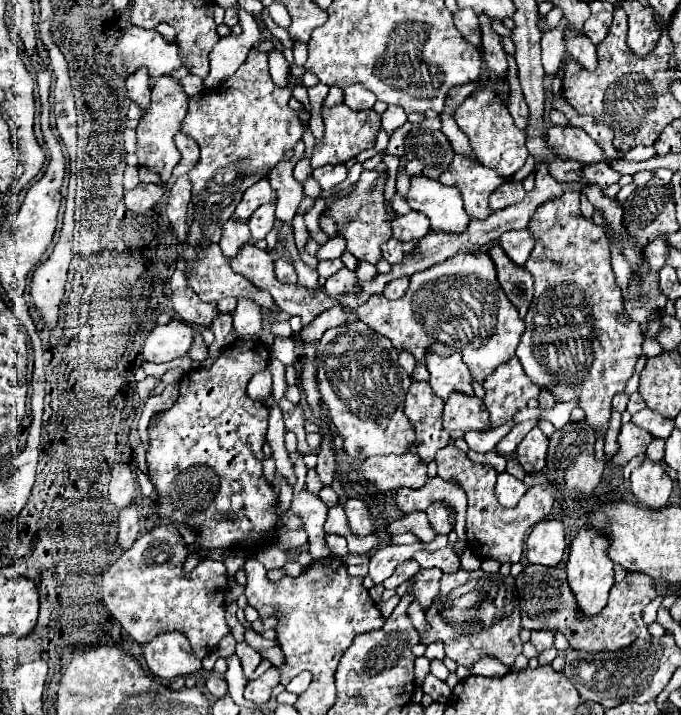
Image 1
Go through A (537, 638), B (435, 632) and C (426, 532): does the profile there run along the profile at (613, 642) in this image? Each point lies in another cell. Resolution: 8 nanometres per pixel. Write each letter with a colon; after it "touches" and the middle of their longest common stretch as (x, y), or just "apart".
A: touches (544, 629)
B: touches (518, 603)
C: apart

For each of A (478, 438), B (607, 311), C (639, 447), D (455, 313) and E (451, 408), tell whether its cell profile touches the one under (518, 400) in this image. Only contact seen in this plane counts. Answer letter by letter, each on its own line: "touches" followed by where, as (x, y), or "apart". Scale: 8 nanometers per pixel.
A: touches (500, 425)
B: touches (526, 373)
C: apart
D: touches (496, 367)
E: touches (488, 413)

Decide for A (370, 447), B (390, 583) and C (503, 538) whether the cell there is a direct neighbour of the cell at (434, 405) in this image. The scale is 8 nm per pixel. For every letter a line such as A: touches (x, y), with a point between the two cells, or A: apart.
A: touches (406, 415)
B: apart
C: touches (439, 449)

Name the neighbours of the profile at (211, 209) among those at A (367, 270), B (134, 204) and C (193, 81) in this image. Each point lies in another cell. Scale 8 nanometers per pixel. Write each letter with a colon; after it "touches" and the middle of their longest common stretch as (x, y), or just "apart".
A: apart
B: apart
C: touches (196, 93)

